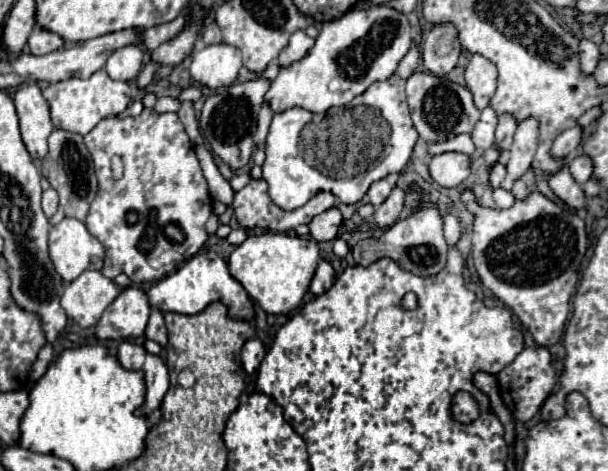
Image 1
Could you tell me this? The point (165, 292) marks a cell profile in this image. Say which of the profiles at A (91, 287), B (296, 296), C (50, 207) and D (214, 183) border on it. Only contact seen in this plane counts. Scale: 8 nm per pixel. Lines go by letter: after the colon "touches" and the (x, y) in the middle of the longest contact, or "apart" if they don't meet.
A: apart
B: touches (239, 282)
C: apart
D: apart

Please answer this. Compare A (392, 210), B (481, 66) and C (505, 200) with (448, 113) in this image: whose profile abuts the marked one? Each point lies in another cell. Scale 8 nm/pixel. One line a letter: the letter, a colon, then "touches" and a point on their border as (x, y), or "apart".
A: apart
B: touches (473, 98)
C: apart

